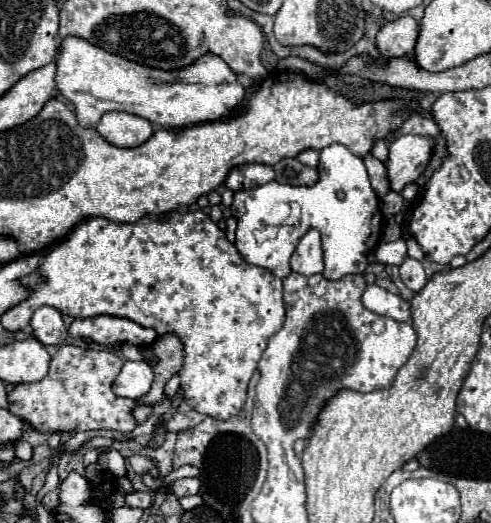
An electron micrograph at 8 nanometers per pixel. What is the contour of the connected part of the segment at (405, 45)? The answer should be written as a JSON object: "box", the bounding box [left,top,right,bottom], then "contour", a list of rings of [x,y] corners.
{"box":[376,16,418,58],"contour":[[[400,16],[380,28],[376,42],[378,50],[386,50],[386,58],[408,56],[414,52],[418,38],[418,22],[412,16]]]}

